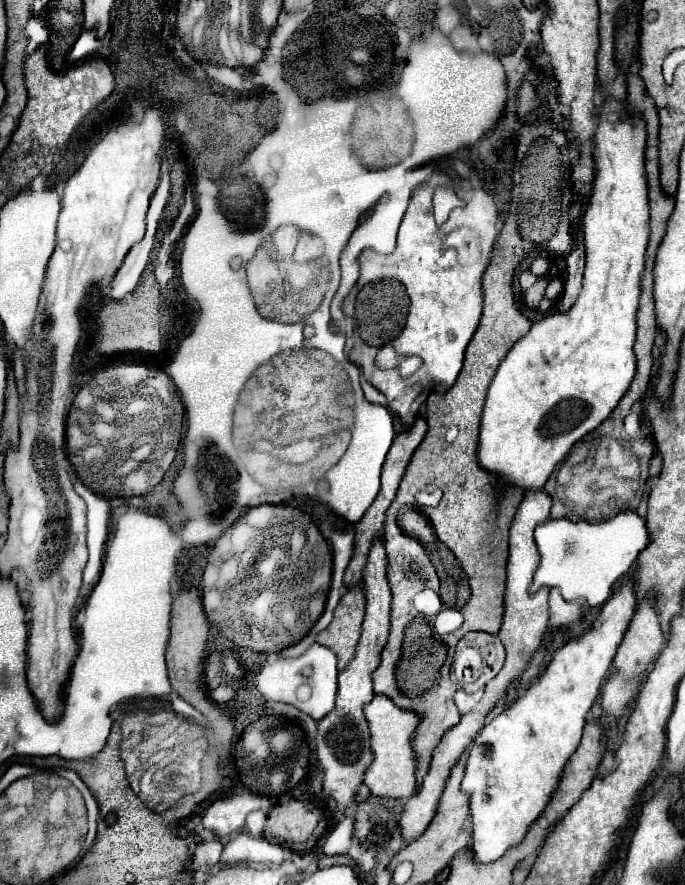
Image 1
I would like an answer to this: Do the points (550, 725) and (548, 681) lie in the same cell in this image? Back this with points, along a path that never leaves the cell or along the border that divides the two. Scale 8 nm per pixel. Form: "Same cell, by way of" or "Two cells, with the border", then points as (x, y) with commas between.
Same cell, by way of (551, 703)

